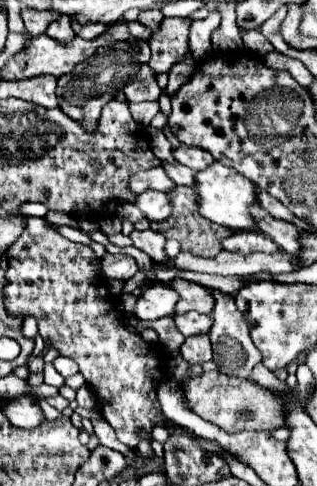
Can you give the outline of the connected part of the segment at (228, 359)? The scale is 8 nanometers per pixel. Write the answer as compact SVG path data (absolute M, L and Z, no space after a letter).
M211 291L215 297L215 309L213 309L213 327L209 331L209 339L211 339L211 347L213 347L213 361L219 365L221 373L231 375L231 377L241 377L241 379L253 379L257 383L261 383L263 387L273 387L273 391L281 391L281 393L289 393L287 383L279 381L273 371L269 371L263 363L261 363L261 353L257 351L257 347L253 347L253 341L249 339L249 327L245 323L245 317L241 315L241 311L235 305L235 297L233 295L225 295L221 291Z

